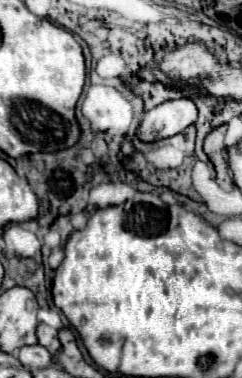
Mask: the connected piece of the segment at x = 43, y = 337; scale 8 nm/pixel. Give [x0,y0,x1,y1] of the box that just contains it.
[38,324,60,354]

